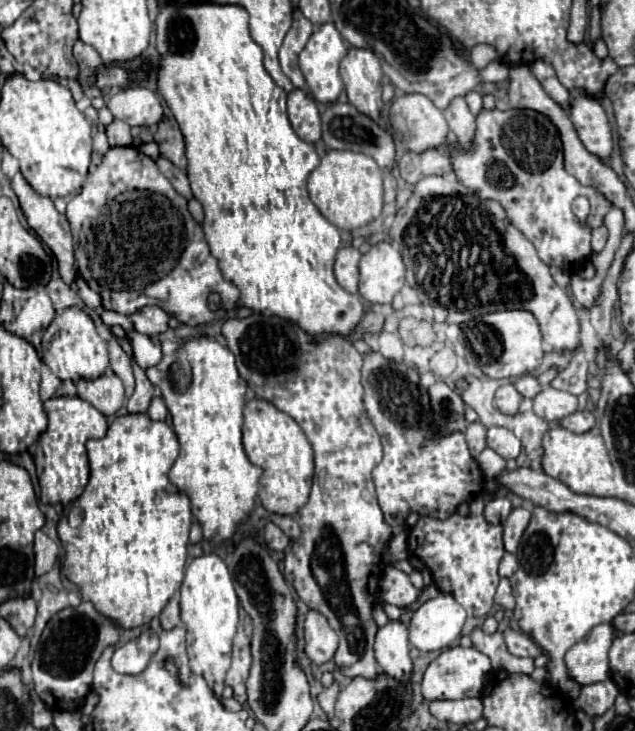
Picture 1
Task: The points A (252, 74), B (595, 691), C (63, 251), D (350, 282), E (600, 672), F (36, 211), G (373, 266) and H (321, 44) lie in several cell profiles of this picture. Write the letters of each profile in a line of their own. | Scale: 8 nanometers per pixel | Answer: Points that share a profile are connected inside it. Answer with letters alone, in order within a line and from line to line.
A
B
C F
D
E
G
H

